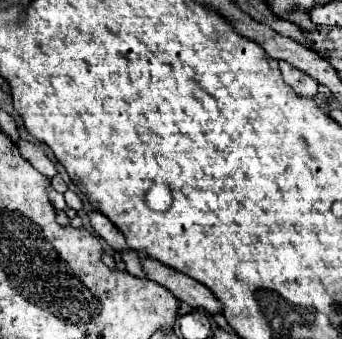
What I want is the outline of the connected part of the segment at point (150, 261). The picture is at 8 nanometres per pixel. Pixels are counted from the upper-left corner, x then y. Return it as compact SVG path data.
M146 258L146 260L140 260L140 262L142 262L142 268L144 268L146 276L150 280L158 282L160 286L166 286L180 302L184 302L192 308L204 308L210 316L222 312L220 300L204 284L192 280L190 276L184 276L184 274L172 270L170 266L160 264L154 258Z

